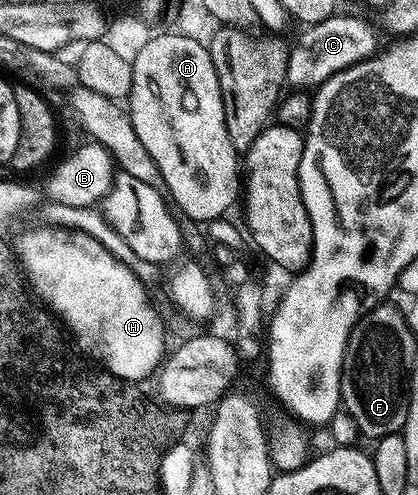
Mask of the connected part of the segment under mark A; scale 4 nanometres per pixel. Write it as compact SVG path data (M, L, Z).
M169 30L163 36L152 39L147 46L140 50L138 56L132 62L133 81L131 82L130 94L127 99L127 113L130 122L133 123L135 134L138 135L139 141L143 142L147 152L154 160L162 172L163 182L165 183L164 191L171 197L172 203L181 207L180 215L182 217L194 220L196 222L208 222L211 220L220 220L226 215L225 212L237 200L237 191L242 191L243 176L237 173L237 164L239 168L239 153L235 150L235 146L231 146L231 138L227 134L227 122L225 121L225 103L223 102L223 94L219 86L219 78L215 74L215 62L211 62L211 54L208 47L204 43L194 40L191 36L182 35L174 30Z

